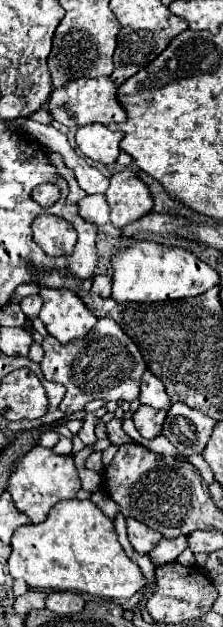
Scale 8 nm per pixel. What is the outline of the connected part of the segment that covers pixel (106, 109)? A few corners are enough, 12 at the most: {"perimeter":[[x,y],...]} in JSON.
{"perimeter":[[109,76],[79,78],[51,92],[65,126],[125,122]]}

